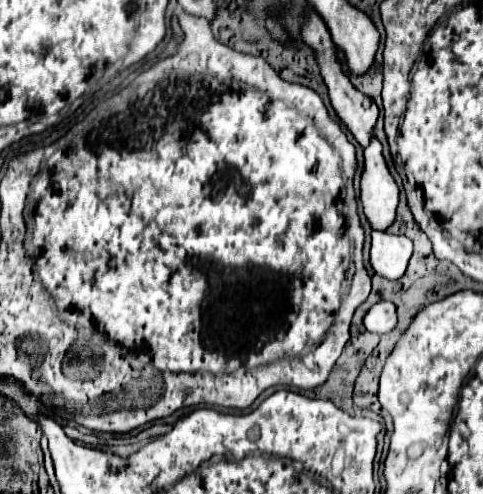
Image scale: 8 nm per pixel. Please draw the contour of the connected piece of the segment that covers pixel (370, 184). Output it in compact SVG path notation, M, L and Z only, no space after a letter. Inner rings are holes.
M373 139L363 149L363 173L361 173L361 203L363 213L373 229L385 231L395 221L395 209L399 203L399 189L387 169L381 155L381 143Z

